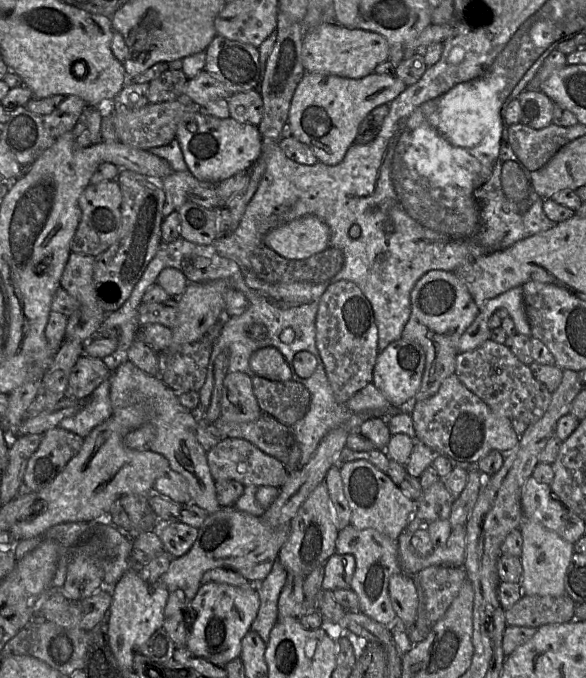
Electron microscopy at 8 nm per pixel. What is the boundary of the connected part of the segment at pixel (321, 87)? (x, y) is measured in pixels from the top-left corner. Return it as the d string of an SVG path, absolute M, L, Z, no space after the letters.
M306 72L295 90L289 111L292 136L307 144L320 162L336 165L356 142L359 126L367 114L381 104L390 104L406 87L397 75L373 72L362 78L346 78Z

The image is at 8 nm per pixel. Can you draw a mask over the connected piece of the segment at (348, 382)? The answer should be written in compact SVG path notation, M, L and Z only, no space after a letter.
M353 282L331 283L321 296L316 315L316 347L336 400L346 404L373 381L379 355L378 329L371 303Z

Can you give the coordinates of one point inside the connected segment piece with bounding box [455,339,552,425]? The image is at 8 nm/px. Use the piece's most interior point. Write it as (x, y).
(490, 371)

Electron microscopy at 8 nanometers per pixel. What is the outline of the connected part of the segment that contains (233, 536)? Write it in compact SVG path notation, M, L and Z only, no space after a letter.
M222 506L218 511L209 513L198 529L198 537L191 549L185 555L171 560L161 581L169 592L182 590L188 602L194 599L201 587L203 574L213 568L231 569L249 581L261 582L271 572L289 536L290 525L272 528L261 517L243 512L235 506Z

